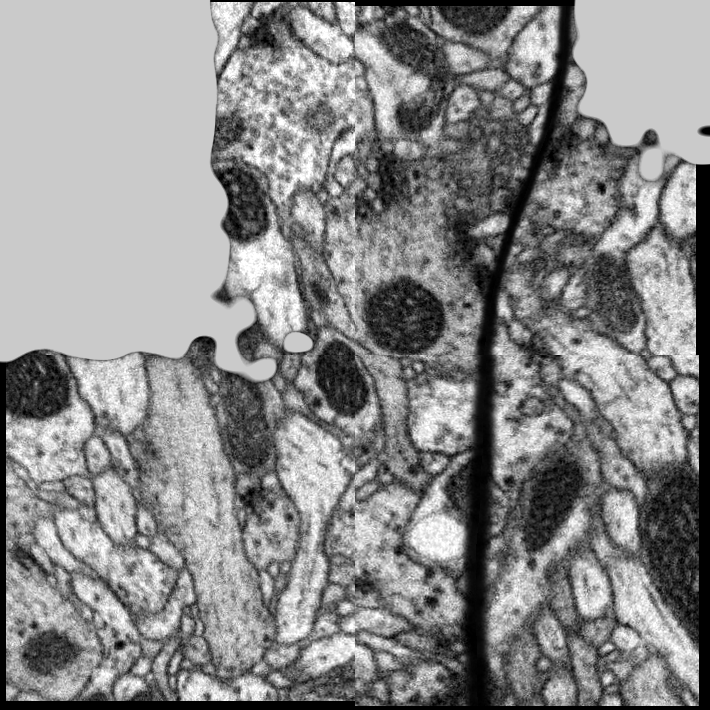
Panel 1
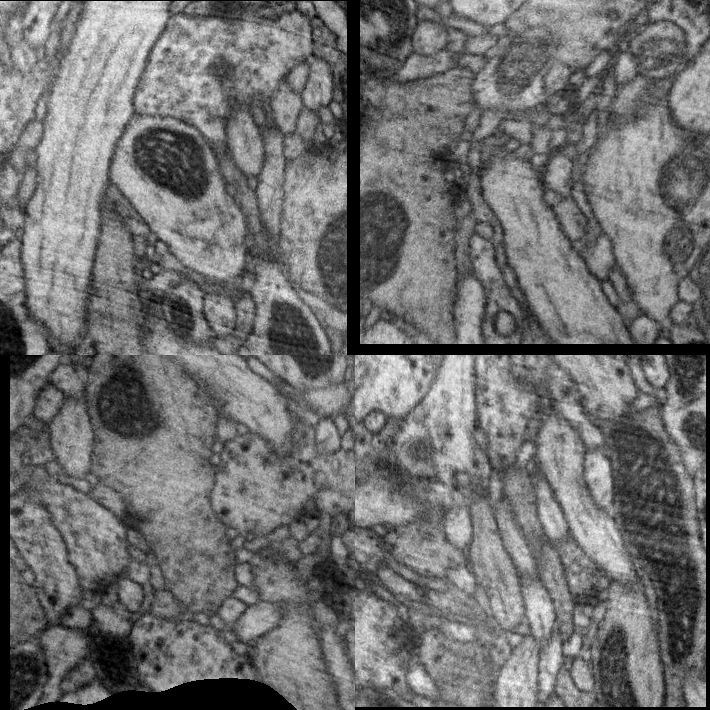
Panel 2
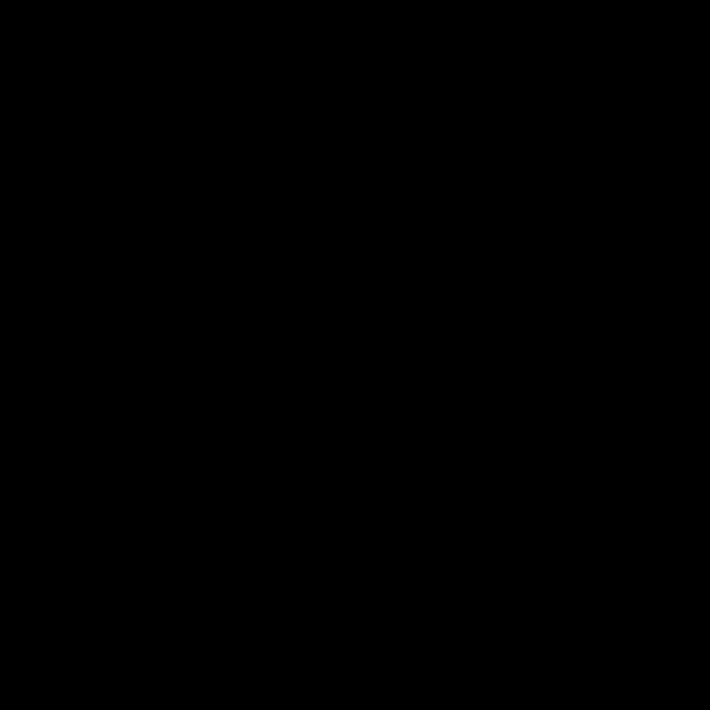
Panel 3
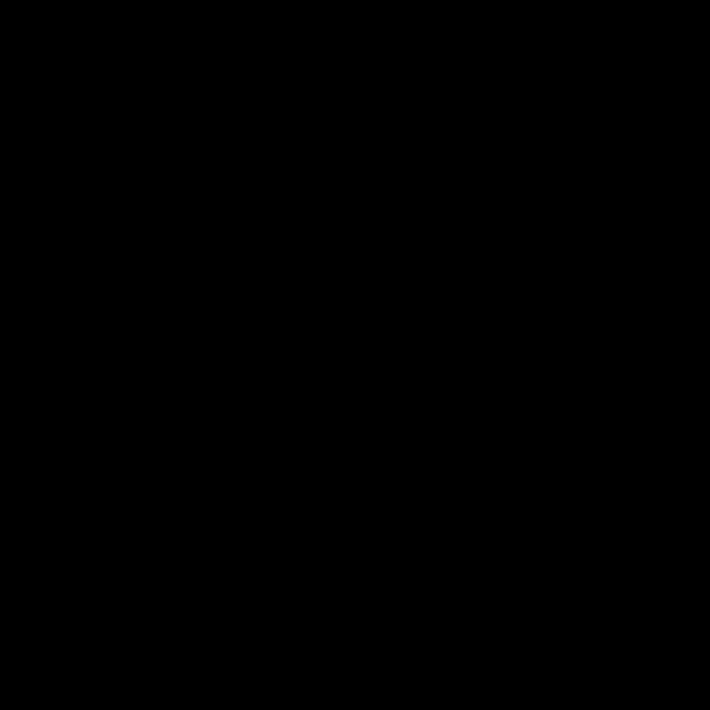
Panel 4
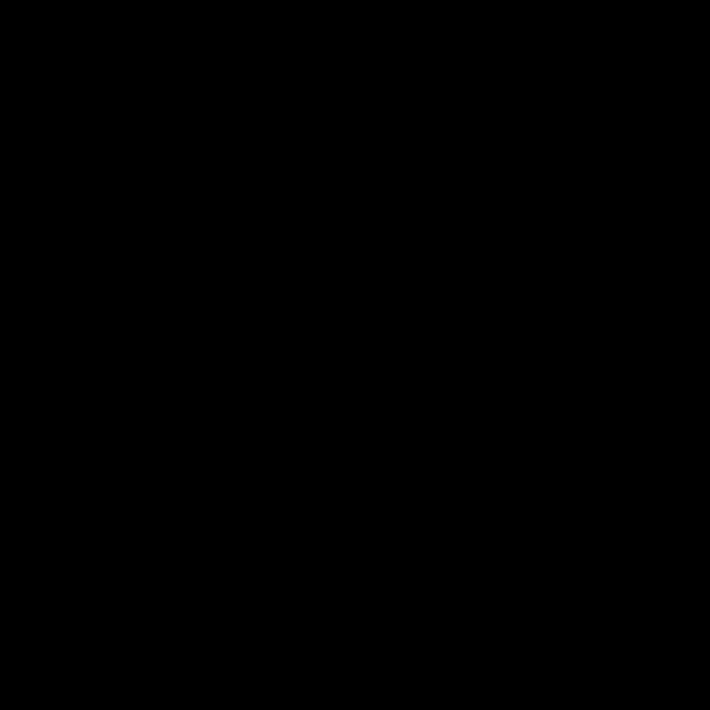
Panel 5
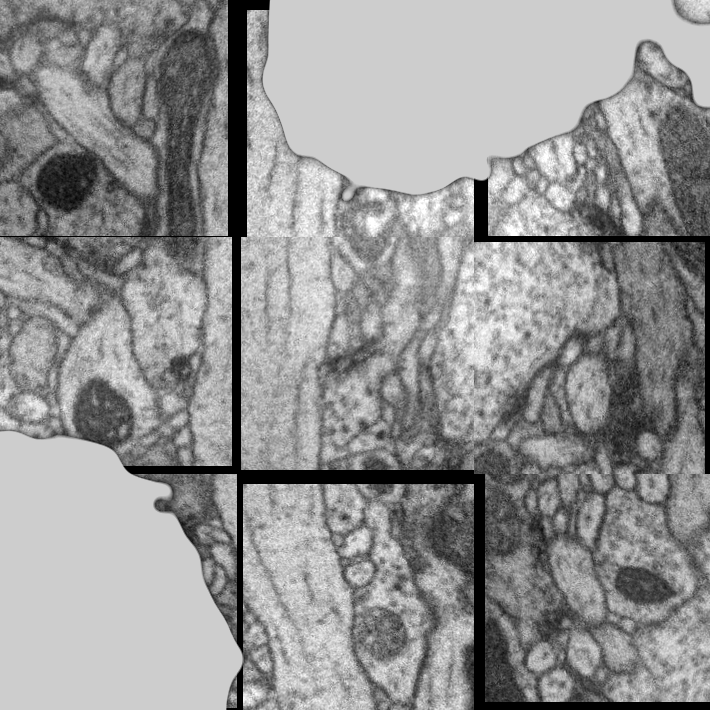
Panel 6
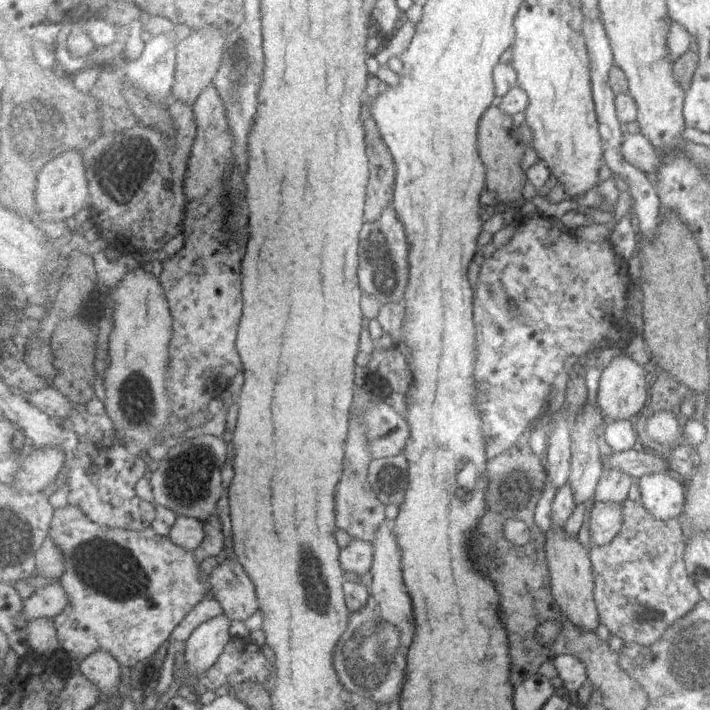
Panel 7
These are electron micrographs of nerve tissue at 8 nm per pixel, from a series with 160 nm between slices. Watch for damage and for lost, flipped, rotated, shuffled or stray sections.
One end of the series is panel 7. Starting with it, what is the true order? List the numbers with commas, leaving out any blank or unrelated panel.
7, 6, 2, 1

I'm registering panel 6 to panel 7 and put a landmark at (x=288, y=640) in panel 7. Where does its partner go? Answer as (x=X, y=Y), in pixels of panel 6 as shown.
(x=291, y=626)

